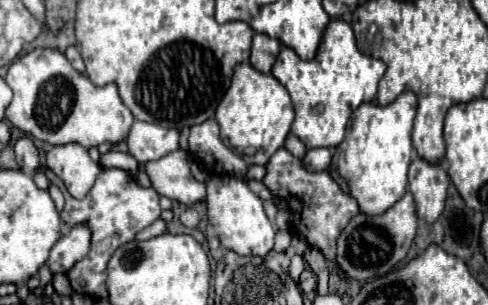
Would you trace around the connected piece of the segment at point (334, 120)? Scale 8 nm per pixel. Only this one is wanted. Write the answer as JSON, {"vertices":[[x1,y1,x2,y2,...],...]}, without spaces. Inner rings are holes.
{"vertices":[[334,19,324,31,322,47,312,61,300,59,292,49,284,47,276,57,272,75,286,87,292,97,296,119,292,133,306,145,312,147,338,147,346,133,346,123,360,103,372,103,376,89,386,73,386,65,378,59,366,57,356,49,352,27,346,21]]}

